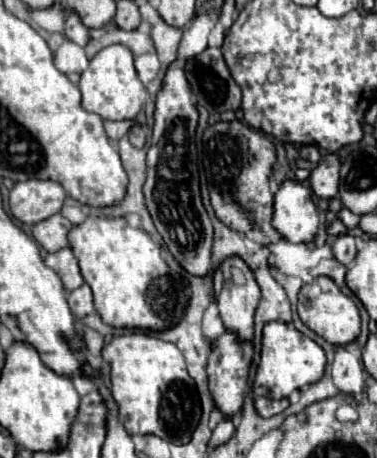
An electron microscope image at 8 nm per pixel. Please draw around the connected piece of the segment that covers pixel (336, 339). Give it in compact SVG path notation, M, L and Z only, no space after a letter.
M317 277L313 283L307 283L301 287L299 291L299 303L297 303L297 311L301 321L315 331L319 337L323 337L325 341L329 341L331 345L349 345L359 337L359 311L357 305L353 303L353 299L349 299L347 295L343 295L337 285L333 283L333 279L329 277Z

